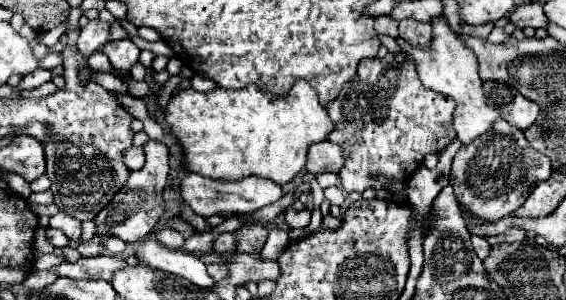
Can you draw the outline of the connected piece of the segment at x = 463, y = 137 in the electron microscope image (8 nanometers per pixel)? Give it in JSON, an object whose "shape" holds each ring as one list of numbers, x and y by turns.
{"shape":[[435,17,435,21,431,21,431,25,433,25,431,49,415,49,415,47,407,45,401,37,397,37,396,42,401,49,407,49,413,55,419,79,425,87,455,99,457,107,455,107,455,115,453,115,453,129,457,133,457,139,463,145,469,145,473,139,477,139,487,129,491,129,491,125,495,125,495,121,501,117,501,113,487,105,483,81,477,73,475,53,471,53,471,49,467,49,467,45,463,45,463,41,459,41,459,35,449,29,445,17]]}

